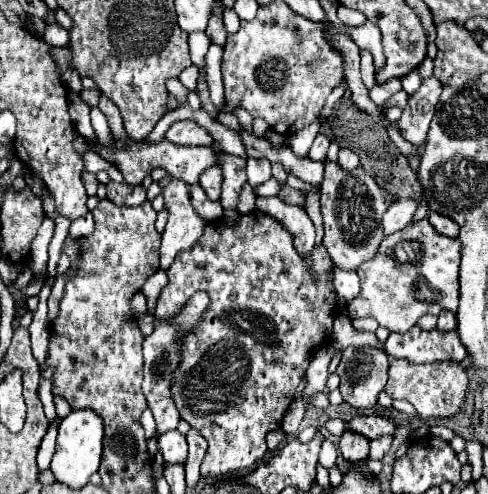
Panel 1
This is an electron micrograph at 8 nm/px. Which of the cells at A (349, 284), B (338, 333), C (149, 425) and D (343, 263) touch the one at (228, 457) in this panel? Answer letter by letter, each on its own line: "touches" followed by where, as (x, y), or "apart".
A: touches (331, 281)
B: touches (331, 327)
C: apart
D: touches (328, 255)

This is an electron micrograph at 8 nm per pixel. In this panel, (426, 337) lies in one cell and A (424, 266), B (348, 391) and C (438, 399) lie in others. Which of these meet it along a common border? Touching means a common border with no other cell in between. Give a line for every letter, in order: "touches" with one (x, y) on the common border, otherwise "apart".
A: touches (404, 331)
B: touches (385, 352)
C: touches (425, 362)

